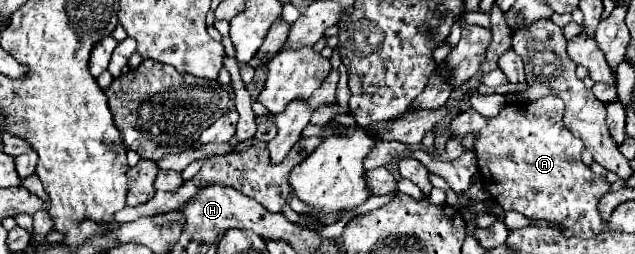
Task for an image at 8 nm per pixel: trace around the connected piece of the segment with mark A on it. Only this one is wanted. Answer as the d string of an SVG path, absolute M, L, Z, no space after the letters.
M555 96L529 104L529 108L505 106L491 120L467 110L451 122L451 132L459 140L467 132L477 132L479 176L505 212L515 210L529 220L559 224L563 236L595 238L603 230L597 204L609 192L609 182L581 162L583 142L563 126L563 110L563 102Z

